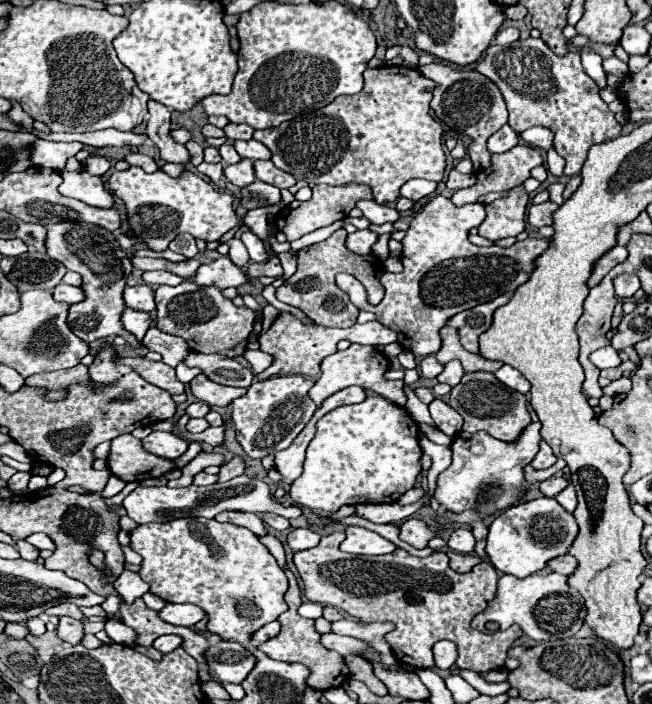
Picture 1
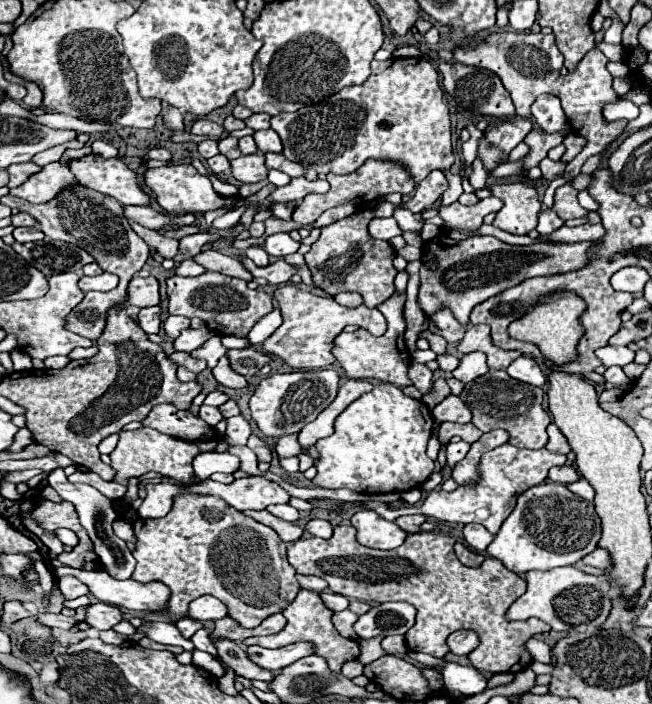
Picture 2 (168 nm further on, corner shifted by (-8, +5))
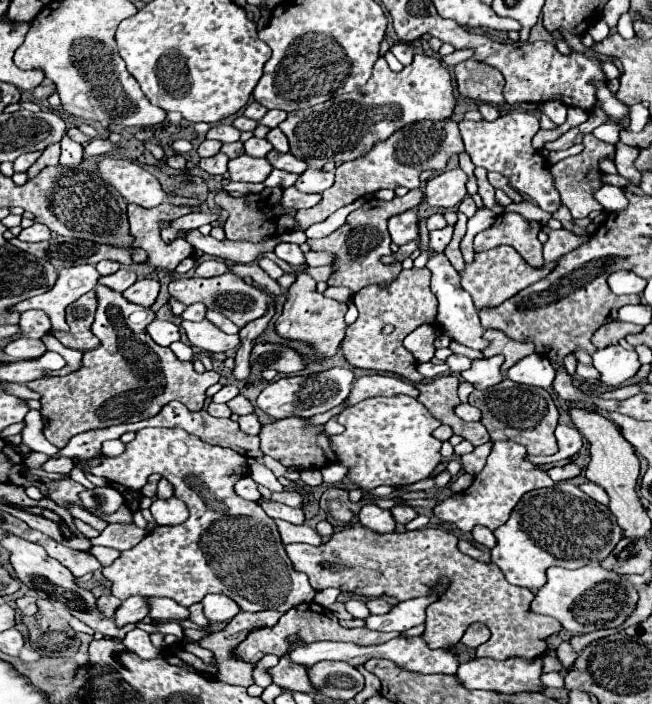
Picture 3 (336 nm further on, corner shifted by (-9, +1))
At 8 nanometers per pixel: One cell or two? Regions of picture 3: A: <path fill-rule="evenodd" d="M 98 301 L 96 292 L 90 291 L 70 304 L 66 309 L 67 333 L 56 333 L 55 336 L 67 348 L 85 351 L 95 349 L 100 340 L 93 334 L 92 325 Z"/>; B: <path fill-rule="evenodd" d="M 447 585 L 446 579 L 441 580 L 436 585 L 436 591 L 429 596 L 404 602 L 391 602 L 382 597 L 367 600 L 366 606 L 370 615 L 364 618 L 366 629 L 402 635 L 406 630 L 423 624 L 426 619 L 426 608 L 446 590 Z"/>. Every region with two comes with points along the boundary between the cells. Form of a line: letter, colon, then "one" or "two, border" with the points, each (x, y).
A: one
B: two, border (393, 602), (391, 607), (384, 612), (370, 615)

